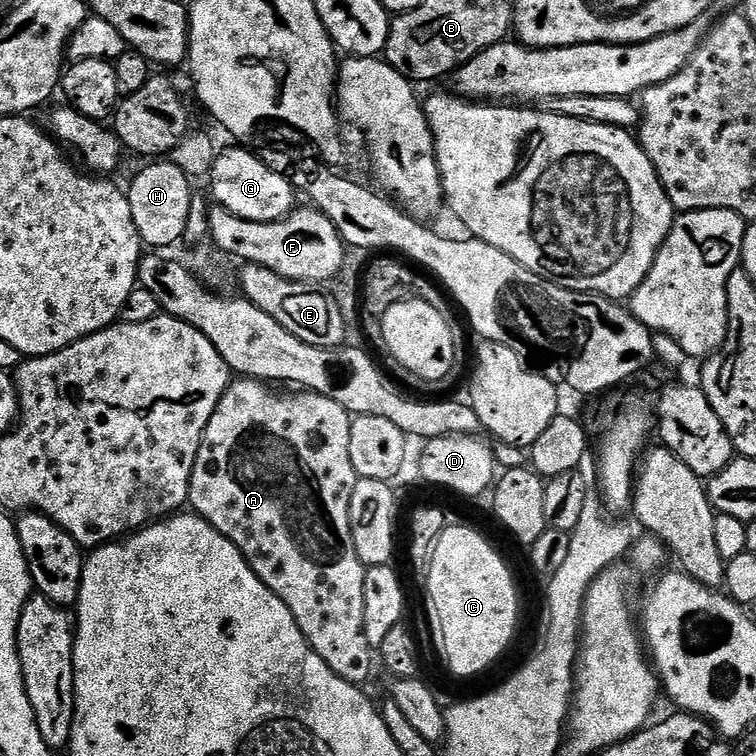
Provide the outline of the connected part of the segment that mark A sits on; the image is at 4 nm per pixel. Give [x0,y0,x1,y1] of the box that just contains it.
[188,378,374,686]

